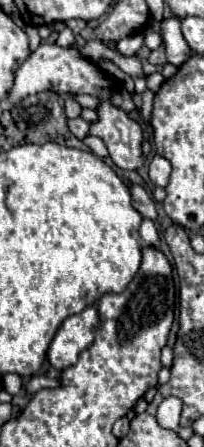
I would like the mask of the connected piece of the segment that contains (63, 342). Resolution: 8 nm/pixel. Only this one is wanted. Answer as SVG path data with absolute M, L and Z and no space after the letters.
M87 305L81 313L71 315L59 327L55 339L49 345L49 361L57 369L65 369L73 365L83 349L93 343L93 329L99 321L97 305Z

